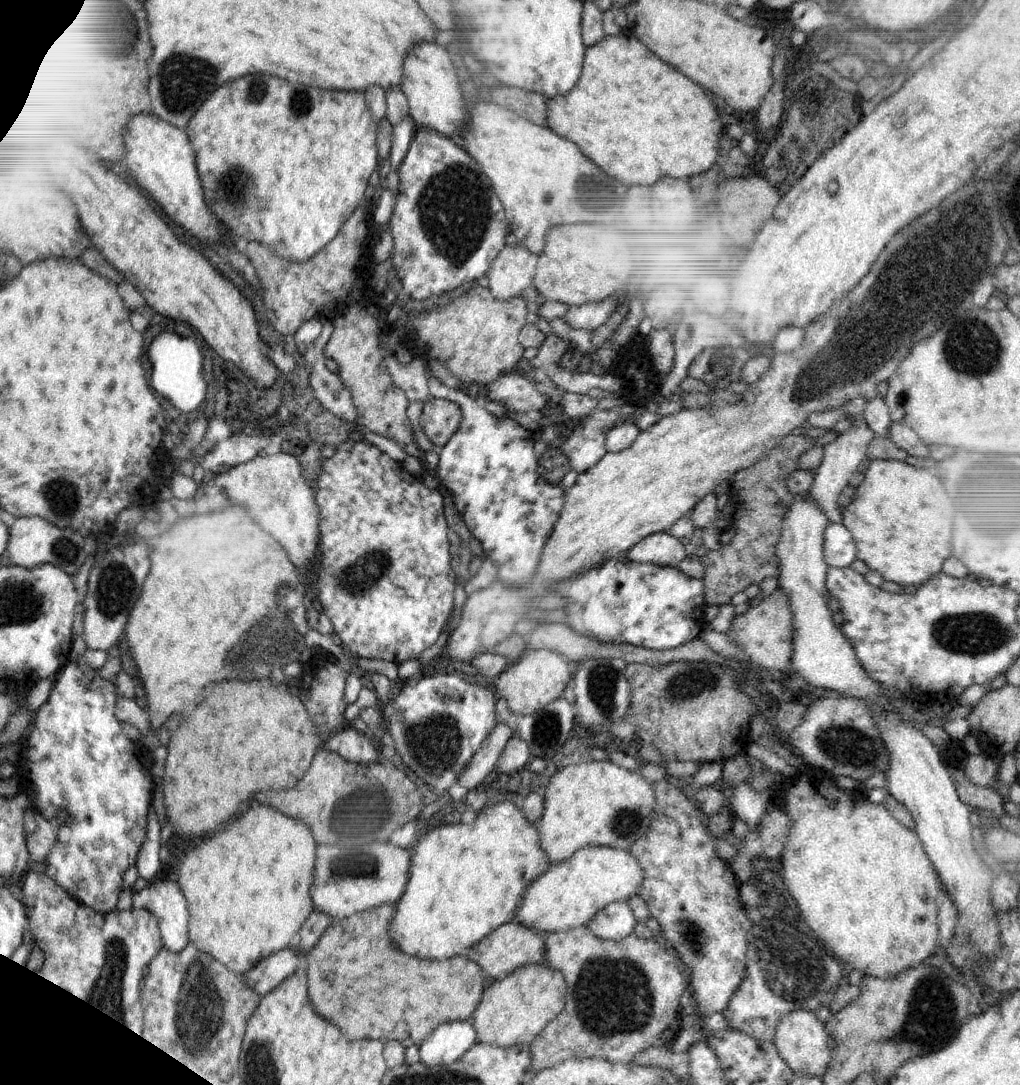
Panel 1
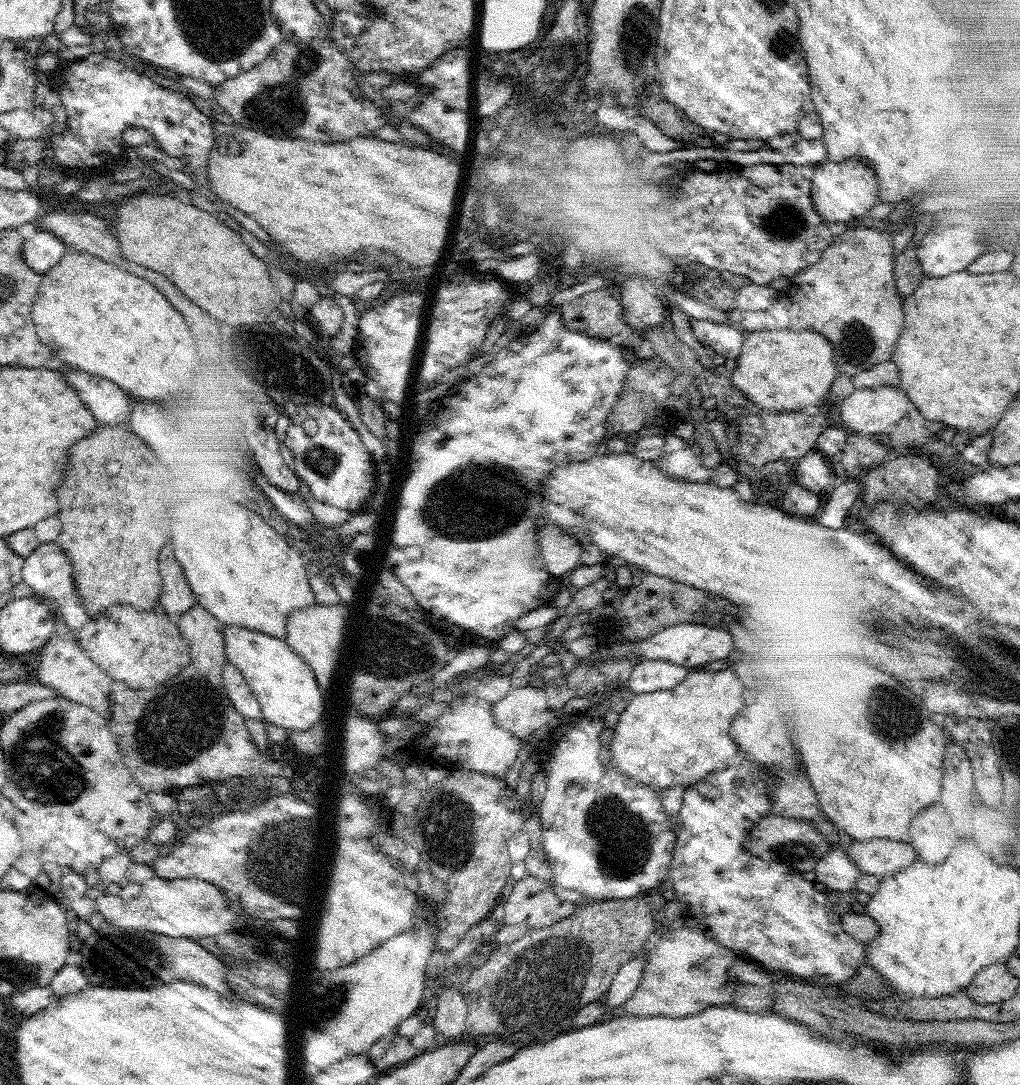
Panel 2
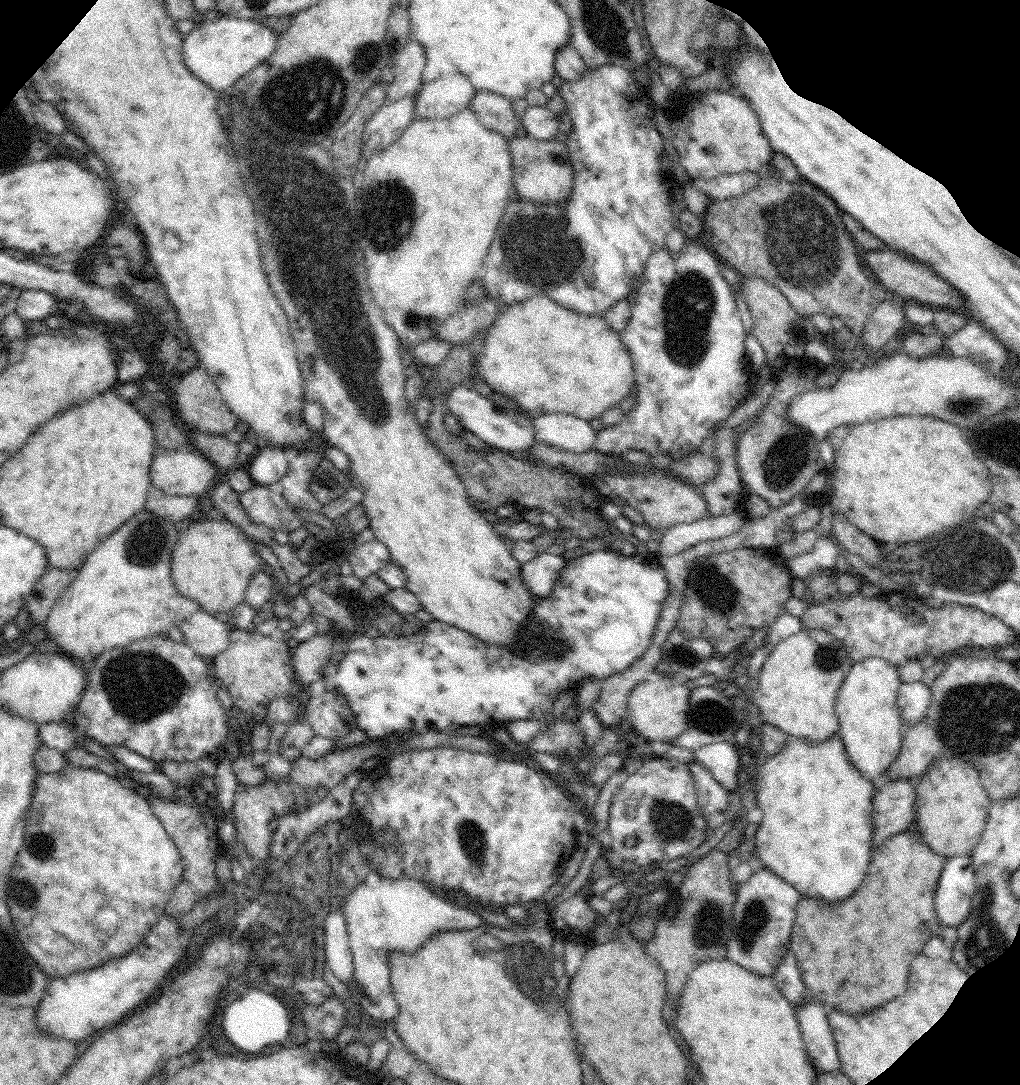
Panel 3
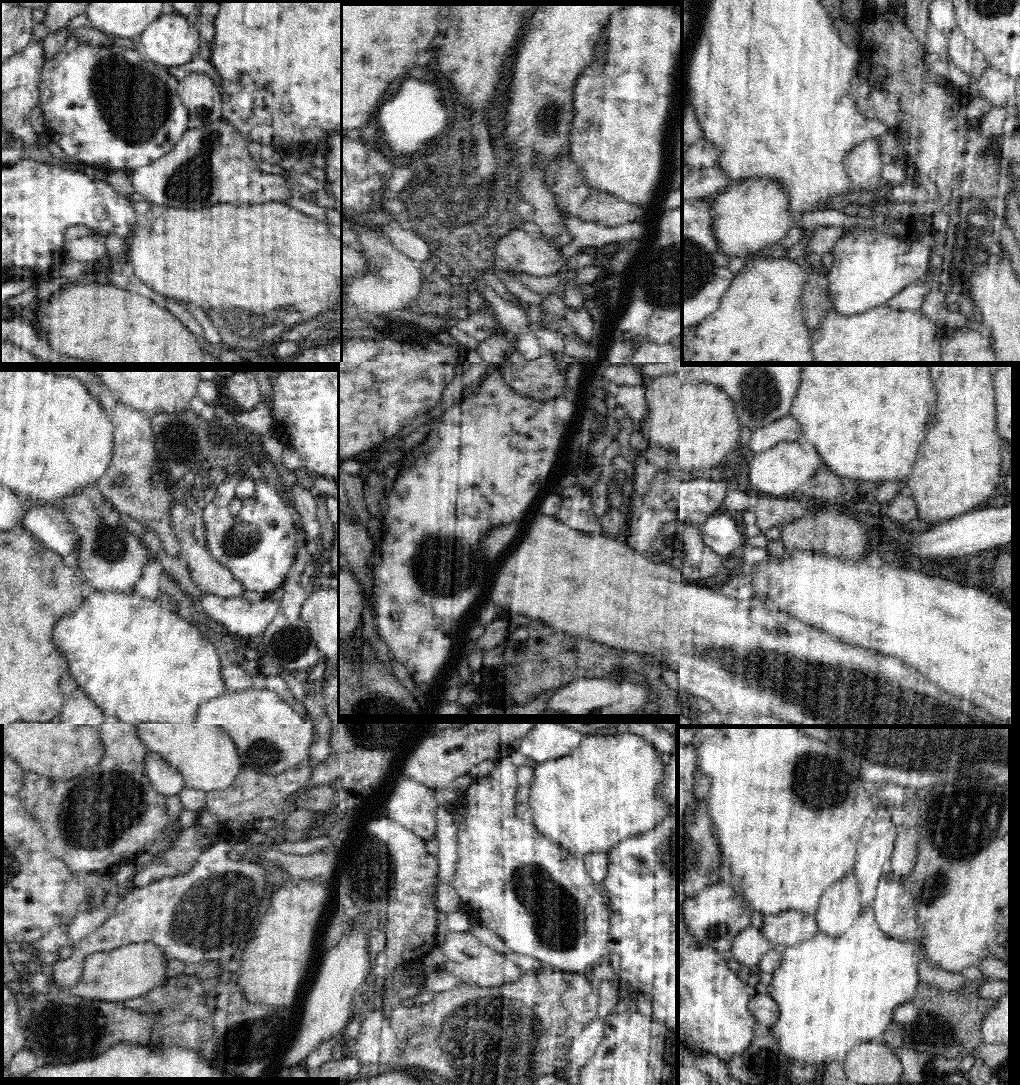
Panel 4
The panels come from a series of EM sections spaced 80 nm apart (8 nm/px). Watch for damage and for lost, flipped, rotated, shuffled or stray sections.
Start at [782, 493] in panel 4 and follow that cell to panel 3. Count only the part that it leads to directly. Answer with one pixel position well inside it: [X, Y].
[176, 471]

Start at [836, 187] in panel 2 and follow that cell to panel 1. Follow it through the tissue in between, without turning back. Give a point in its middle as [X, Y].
[431, 89]

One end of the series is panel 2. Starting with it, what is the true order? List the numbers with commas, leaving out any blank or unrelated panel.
2, 4, 3, 1

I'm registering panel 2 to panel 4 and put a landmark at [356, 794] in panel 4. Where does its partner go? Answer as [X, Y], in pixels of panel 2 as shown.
[366, 723]

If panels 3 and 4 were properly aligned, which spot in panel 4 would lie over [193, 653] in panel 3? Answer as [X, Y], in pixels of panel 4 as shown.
[655, 335]

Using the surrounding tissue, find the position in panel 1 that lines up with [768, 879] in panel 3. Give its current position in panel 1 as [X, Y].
[409, 861]

